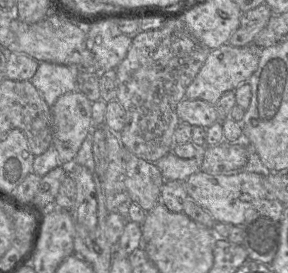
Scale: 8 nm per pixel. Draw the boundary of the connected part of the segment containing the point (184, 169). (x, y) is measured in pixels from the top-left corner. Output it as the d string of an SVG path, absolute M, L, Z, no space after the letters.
M197 147L197 154L192 159L182 159L172 151L154 164L160 169L165 181L184 182L194 173L201 171L205 147Z

